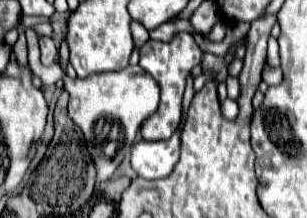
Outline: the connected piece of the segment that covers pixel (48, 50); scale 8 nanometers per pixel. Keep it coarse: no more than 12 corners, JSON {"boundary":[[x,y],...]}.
{"boundary":[[39,38],[40,60],[57,62],[59,52],[51,38]]}

